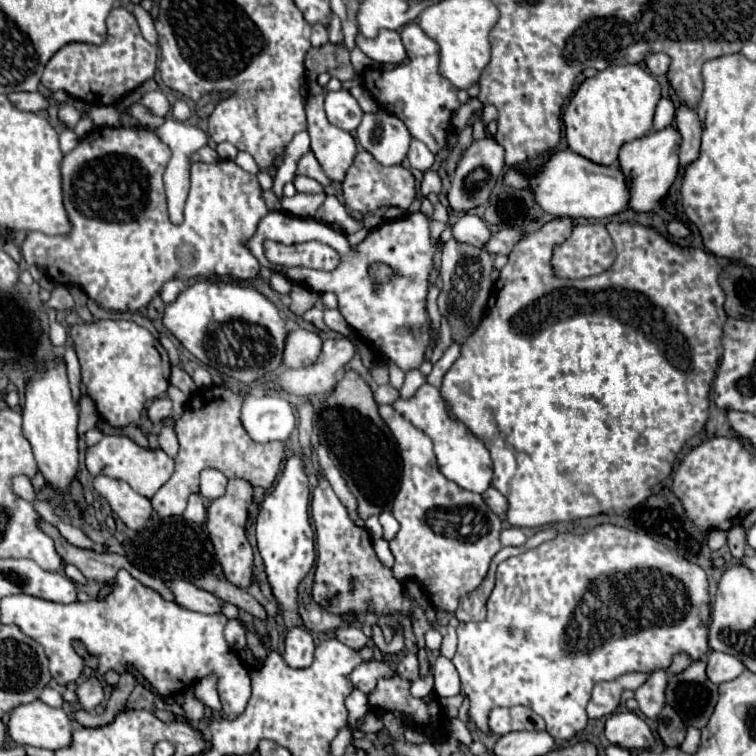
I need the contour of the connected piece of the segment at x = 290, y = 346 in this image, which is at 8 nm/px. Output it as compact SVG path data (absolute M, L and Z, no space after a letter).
M293 329L287 333L287 345L283 349L283 365L297 369L315 363L321 351L321 337L305 329Z

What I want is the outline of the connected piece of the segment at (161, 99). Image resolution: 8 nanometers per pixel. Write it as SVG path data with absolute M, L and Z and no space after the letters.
M151 91L151 93L145 93L141 97L141 103L147 105L155 115L161 115L165 117L169 113L169 101L167 97L161 93L161 91Z

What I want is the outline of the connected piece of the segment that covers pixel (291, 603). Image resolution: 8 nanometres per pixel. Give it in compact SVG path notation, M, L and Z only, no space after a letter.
M293 455L285 461L283 473L273 485L271 493L263 499L257 521L255 521L255 535L257 547L265 563L267 579L273 589L275 599L279 601L279 609L283 611L287 637L285 637L285 653L283 659L293 669L305 669L313 661L313 637L303 627L301 617L297 613L297 585L299 581L311 571L315 563L315 535L309 525L309 481L305 473L305 465L301 457Z

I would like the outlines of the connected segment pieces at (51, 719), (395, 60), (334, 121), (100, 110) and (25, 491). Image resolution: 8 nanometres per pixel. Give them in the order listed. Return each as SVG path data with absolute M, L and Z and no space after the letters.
M41 699L17 705L7 721L7 733L15 743L51 751L67 747L71 743L71 731L73 725L65 711L49 707Z
M383 29L375 39L365 39L363 35L357 35L357 47L367 57L371 57L379 63L389 63L389 65L401 65L407 57L397 31Z
M339 89L339 91L329 91L325 95L325 113L327 119L331 121L331 125L343 129L343 131L355 131L363 111L357 103L357 99L347 91L347 89Z
M99 105L99 107L93 107L89 111L89 117L95 125L115 125L119 127L119 113L115 111L115 107L105 107L105 105Z
M17 475L17 477L13 477L13 491L19 495L19 497L23 497L25 501L35 501L35 491L33 491L33 485L31 485L31 481L27 479L27 477L23 477L23 475Z

